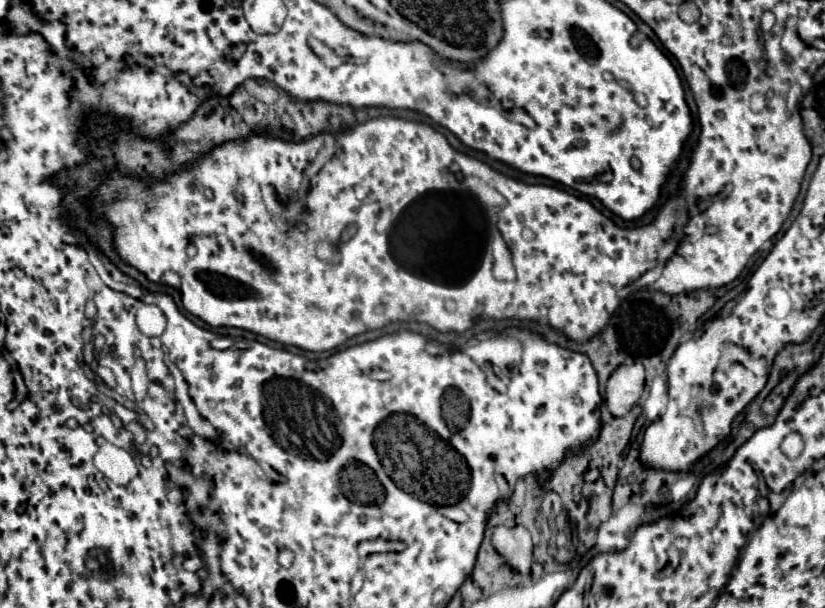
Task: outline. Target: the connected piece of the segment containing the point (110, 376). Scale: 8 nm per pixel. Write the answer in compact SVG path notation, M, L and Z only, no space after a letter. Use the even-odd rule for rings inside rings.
M98 365L96 371L96 375L98 378L104 382L109 388L115 389L116 388L116 378L114 376L114 373L107 367Z

